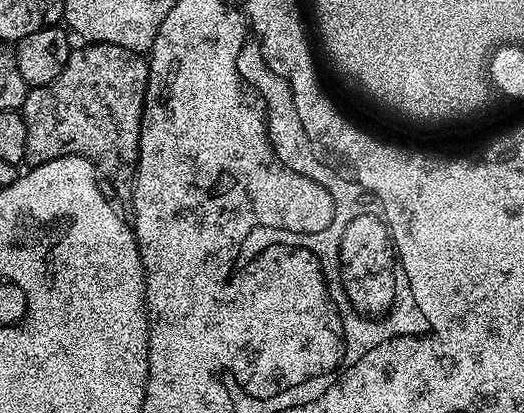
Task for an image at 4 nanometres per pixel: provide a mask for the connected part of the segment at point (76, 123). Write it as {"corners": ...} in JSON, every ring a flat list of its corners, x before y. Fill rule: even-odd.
{"corners":[[95,42,82,47,82,50,70,49,67,64,63,72,59,72,57,79,46,86,32,87,21,106,19,113,24,116,27,124,25,162,34,167,63,156,86,158,97,167,98,175,117,189,116,201,129,204,133,200,131,183,137,172,141,117,145,111,145,93,149,83,149,63,138,51,128,50,119,44]]}

